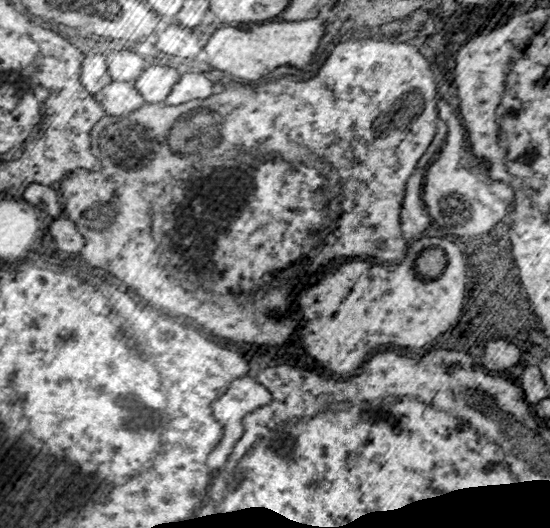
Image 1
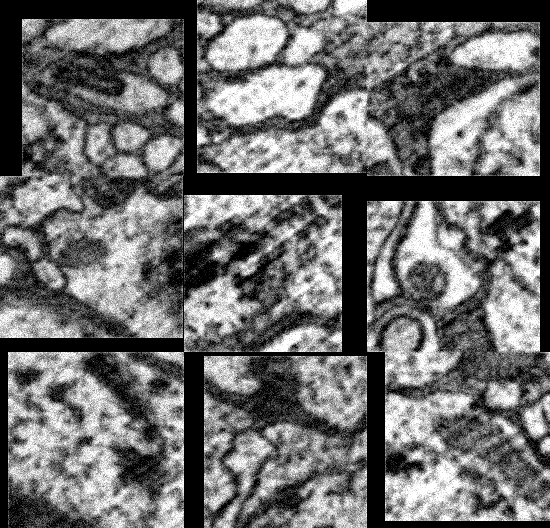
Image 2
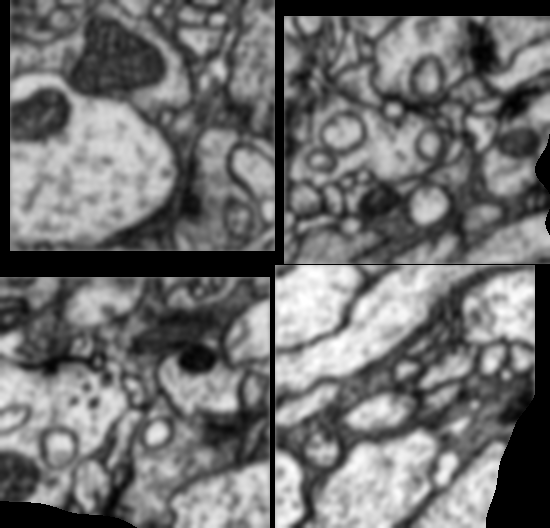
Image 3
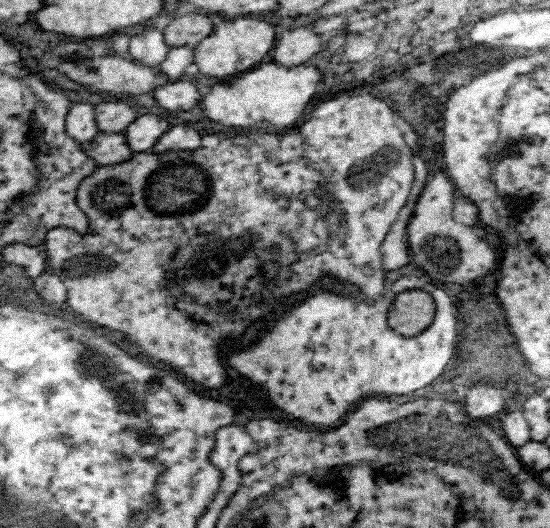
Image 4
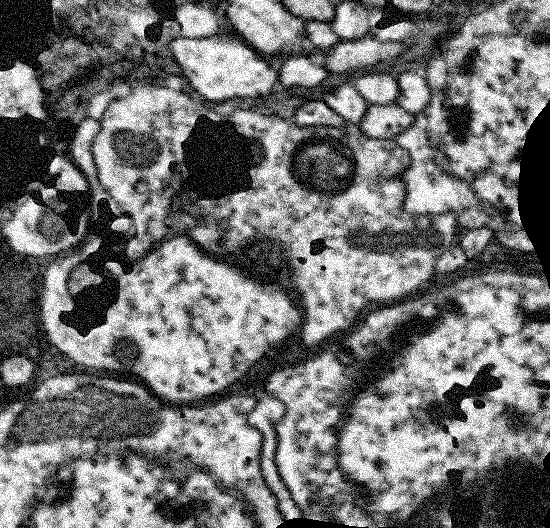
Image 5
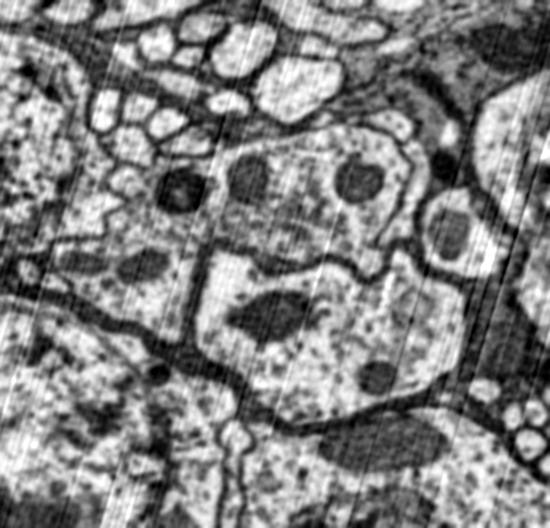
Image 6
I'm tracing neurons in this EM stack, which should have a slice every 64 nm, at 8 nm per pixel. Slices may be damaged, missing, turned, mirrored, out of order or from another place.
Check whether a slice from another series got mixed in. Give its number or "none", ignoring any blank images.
3

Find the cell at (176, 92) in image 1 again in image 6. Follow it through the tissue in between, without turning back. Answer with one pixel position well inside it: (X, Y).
(194, 142)

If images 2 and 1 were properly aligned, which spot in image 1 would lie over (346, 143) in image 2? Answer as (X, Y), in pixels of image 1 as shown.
(352, 96)

